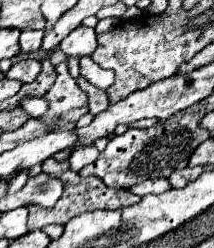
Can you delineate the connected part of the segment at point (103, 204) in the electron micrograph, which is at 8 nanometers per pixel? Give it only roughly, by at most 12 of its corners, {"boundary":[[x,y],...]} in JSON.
{"boundary":[[43,162],[63,182],[53,208],[27,206],[29,230],[67,224],[93,210],[117,210],[141,198],[81,178],[69,162]]}

